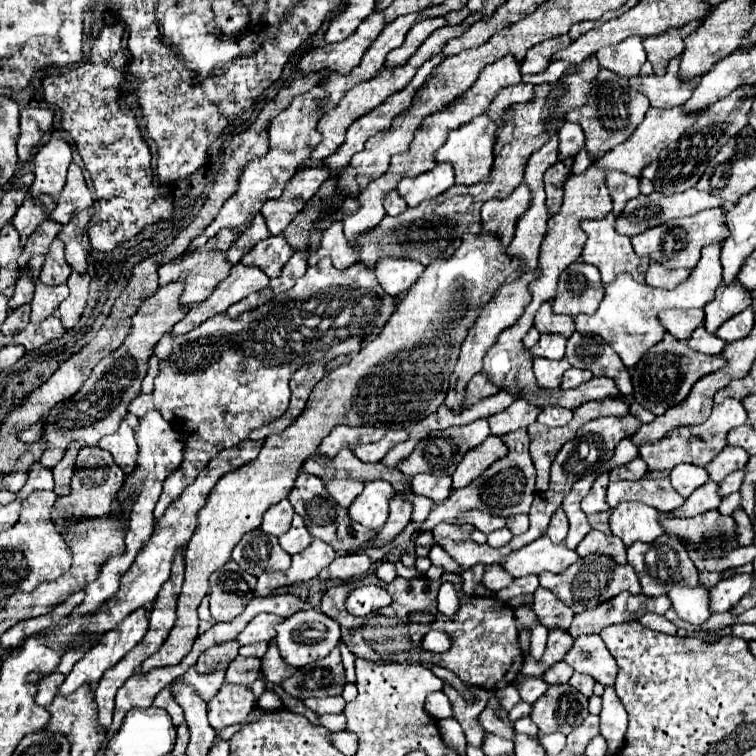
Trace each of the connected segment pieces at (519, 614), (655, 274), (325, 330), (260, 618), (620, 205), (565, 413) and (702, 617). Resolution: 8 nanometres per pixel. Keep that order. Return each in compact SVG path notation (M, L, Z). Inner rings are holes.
M516 608L514 612L516 612L516 618L518 618L518 622L520 624L524 624L524 626L528 626L528 628L532 628L532 626L536 626L536 624L540 624L538 620L536 620L536 614L534 612L530 612L532 608Z
M650 262L650 268L646 272L646 284L652 288L664 288L664 290L672 290L676 288L682 280L686 280L690 276L690 270L680 268L680 270L670 270L658 262Z
M320 258L318 264L308 266L306 274L296 282L292 290L274 296L272 302L260 308L240 314L236 320L226 314L220 314L212 320L206 320L184 336L166 334L154 350L154 354L160 358L160 376L154 380L154 392L136 396L136 400L128 406L128 412L134 412L138 416L144 416L144 412L148 410L158 410L164 420L182 426L184 434L188 434L186 438L192 440L186 444L188 448L184 452L182 466L166 482L166 496L160 496L160 502L154 510L156 520L164 514L164 508L196 480L198 472L208 466L208 460L212 460L216 452L236 446L254 428L260 428L286 412L290 400L288 382L298 368L310 362L318 362L324 356L334 358L340 354L348 356L358 352L362 340L370 336L376 326L382 328L388 322L390 314L394 312L394 306L396 298L390 298L380 288L380 284L376 284L376 274L372 268L360 264L346 270L336 270L332 266L332 260ZM246 332L250 336L248 340L242 340L240 334Z
M258 614L246 628L244 632L240 632L240 636L236 638L240 646L246 644L254 644L260 640L272 640L276 636L276 624L280 624L282 618L278 618L276 614Z
M608 172L606 174L606 184L610 188L610 196L614 200L614 210L612 214L618 216L624 210L624 204L630 198L636 198L640 194L638 190L638 178L624 174L624 172Z
M546 406L538 416L538 422L544 426L566 426L570 420L572 420L572 410L560 406Z
M698 584L696 588L676 586L668 592L668 598L672 600L676 614L690 624L704 624L710 618L708 590L702 584Z

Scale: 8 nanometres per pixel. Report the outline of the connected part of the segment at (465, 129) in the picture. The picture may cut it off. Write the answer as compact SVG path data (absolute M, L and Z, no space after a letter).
M476 116L468 124L452 130L448 136L448 142L434 156L436 164L442 164L442 162L452 164L456 172L456 184L462 184L462 186L472 186L476 182L486 180L492 170L492 160L494 160L492 150L494 150L494 138L496 138L498 126L500 122L490 122L486 116Z

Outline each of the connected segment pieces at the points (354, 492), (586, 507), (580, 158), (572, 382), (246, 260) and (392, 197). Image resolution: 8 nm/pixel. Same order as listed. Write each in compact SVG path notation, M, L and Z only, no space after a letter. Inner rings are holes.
M332 480L332 482L326 482L326 488L328 492L332 494L332 498L342 506L342 508L348 508L356 496L360 496L360 490L362 490L362 482L358 480Z
M604 472L604 474L596 476L596 480L592 484L592 490L582 500L582 512L584 514L594 514L594 512L608 510L608 504L606 504L606 488L608 488L608 474Z
M582 150L576 158L574 158L574 166L572 166L572 174L578 174L578 172L584 172L588 166L590 166L590 156L586 150Z
M570 368L566 374L564 374L564 380L560 384L560 388L564 390L570 390L570 388L578 388L580 384L588 382L592 378L592 372L584 372L580 368Z
M280 234L280 236L270 236L266 240L262 240L260 244L256 244L252 248L252 252L248 252L246 256L240 258L240 264L242 266L256 266L268 278L278 278L282 266L290 260L292 254L294 254L292 248L288 248L288 242Z
M393 190L385 196L384 208L390 216L398 216L398 214L404 212L408 206L404 206L404 200L400 200L400 196L398 196L396 190Z

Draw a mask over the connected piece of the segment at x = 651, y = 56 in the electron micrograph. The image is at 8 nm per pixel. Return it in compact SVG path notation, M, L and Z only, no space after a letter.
M692 20L680 28L672 28L662 34L644 38L642 44L646 48L648 62L654 66L654 74L666 74L668 62L684 52L684 38L690 32L694 32L700 24L702 24L702 20Z

